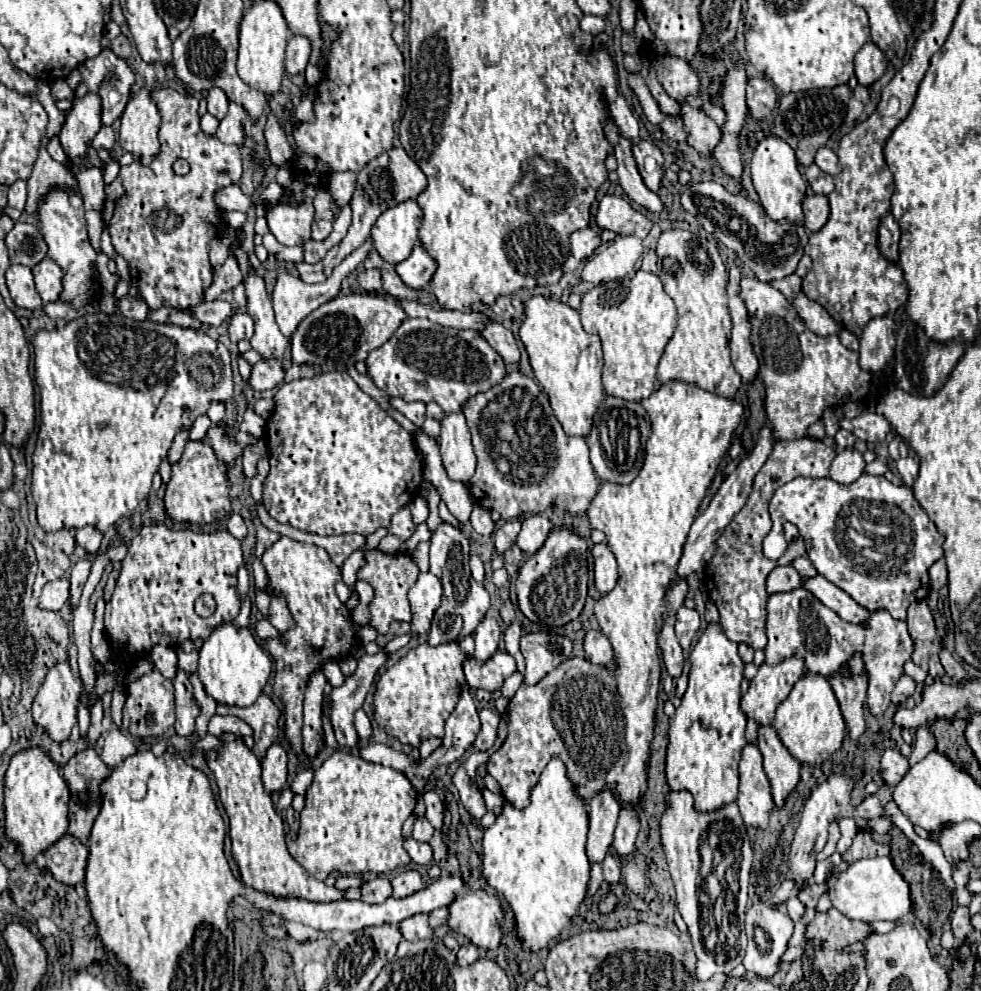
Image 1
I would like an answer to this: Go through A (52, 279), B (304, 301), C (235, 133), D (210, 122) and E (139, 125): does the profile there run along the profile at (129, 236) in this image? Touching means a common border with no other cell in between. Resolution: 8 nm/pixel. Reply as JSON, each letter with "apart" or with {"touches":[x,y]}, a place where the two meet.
{"A":"apart","B":"apart","C":{"touches":[226,143]},"D":{"touches":[204,131]},"E":{"touches":[158,130]}}

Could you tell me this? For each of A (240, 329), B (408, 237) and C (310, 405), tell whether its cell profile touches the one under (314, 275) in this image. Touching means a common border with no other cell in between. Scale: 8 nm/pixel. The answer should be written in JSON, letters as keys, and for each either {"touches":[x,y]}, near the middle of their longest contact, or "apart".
{"A":"apart","B":{"touches":[388,209]},"C":"apart"}

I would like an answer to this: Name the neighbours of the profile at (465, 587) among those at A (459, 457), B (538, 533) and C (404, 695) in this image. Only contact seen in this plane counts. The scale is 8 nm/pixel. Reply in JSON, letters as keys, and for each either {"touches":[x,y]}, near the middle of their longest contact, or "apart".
{"A":"apart","B":"apart","C":{"touches":[441,644]}}

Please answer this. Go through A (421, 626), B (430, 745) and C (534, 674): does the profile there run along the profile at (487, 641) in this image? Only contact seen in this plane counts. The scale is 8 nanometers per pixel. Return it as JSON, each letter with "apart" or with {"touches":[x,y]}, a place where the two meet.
{"A":"apart","B":"apart","C":"apart"}

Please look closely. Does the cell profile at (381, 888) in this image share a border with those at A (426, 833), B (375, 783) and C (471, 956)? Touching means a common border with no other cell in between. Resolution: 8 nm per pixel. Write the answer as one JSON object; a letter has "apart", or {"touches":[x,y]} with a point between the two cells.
{"A":"apart","B":{"touches":[379,874]},"C":"apart"}

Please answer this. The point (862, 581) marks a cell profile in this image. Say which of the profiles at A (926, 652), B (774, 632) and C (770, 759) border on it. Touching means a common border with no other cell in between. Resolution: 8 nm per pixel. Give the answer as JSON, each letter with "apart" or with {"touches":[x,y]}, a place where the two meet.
{"A":{"touches":[909,606]},"B":{"touches":[889,613]},"C":"apart"}

